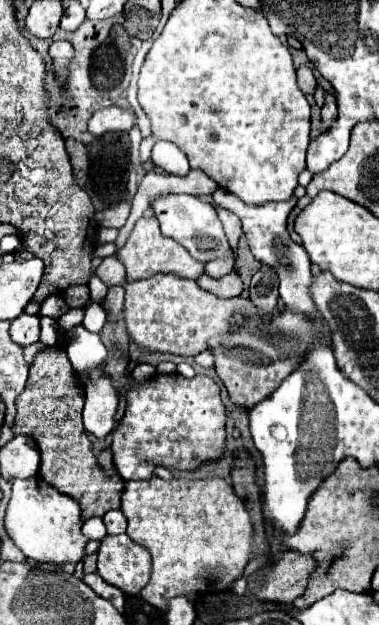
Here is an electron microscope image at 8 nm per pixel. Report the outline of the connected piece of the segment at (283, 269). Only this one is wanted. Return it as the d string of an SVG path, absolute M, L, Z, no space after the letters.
M218 189L212 195L214 203L236 213L242 221L244 227L244 235L248 239L248 245L252 249L252 255L262 263L262 265L270 265L278 279L280 279L280 299L284 301L286 309L294 311L294 313L302 313L306 317L310 317L312 321L320 321L322 315L318 313L318 309L314 307L314 299L310 295L310 283L312 283L312 273L310 273L310 259L308 253L304 251L302 245L294 243L288 229L286 229L286 219L290 215L290 211L296 205L296 197L292 197L290 201L282 201L282 203L264 203L264 205L246 205L242 203L236 195Z

